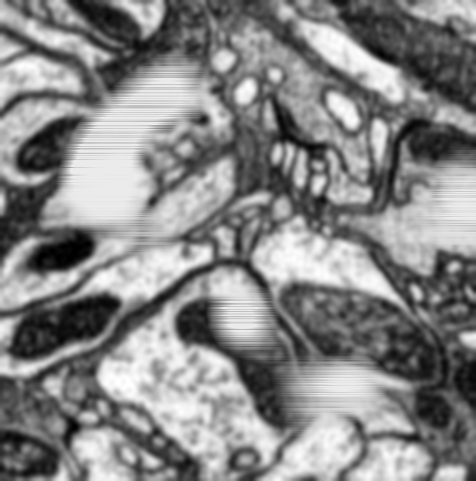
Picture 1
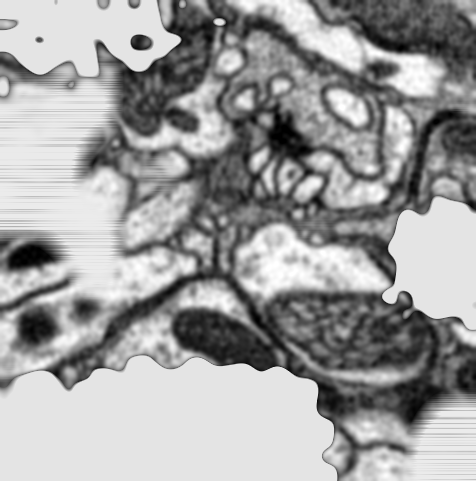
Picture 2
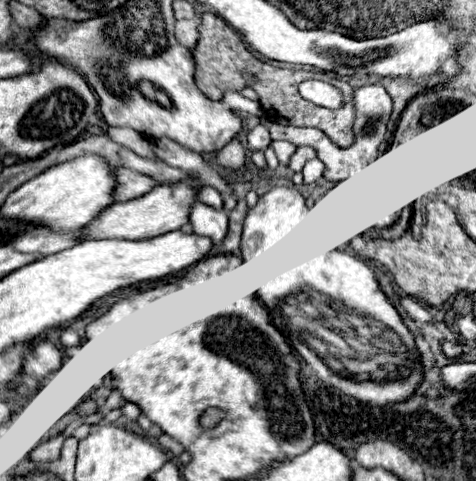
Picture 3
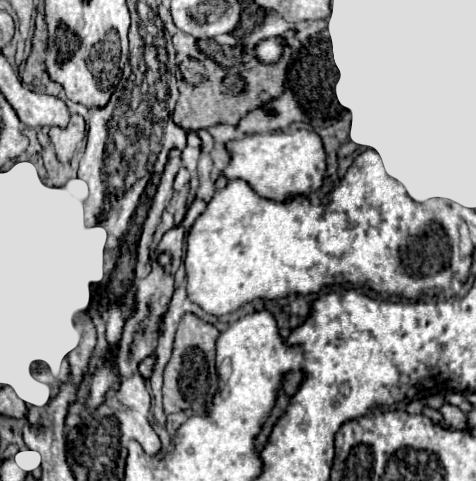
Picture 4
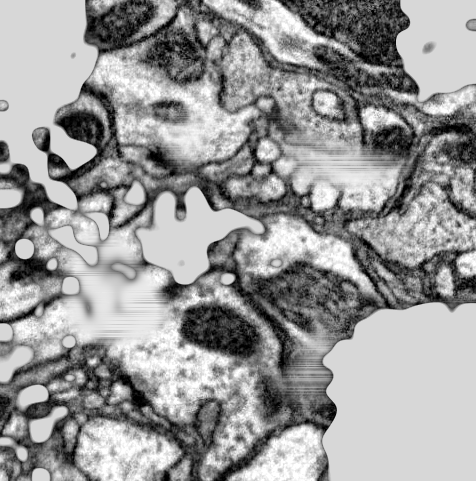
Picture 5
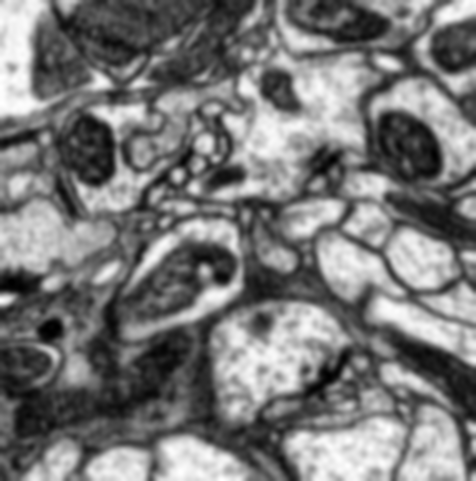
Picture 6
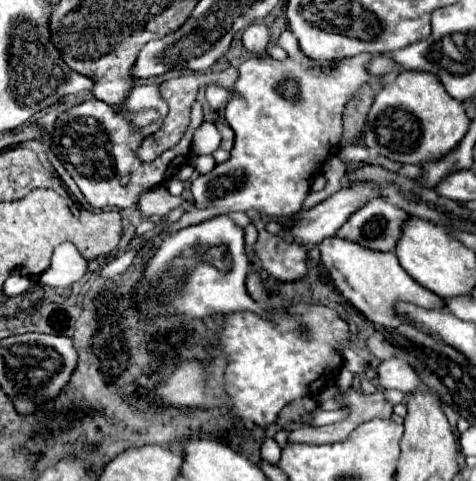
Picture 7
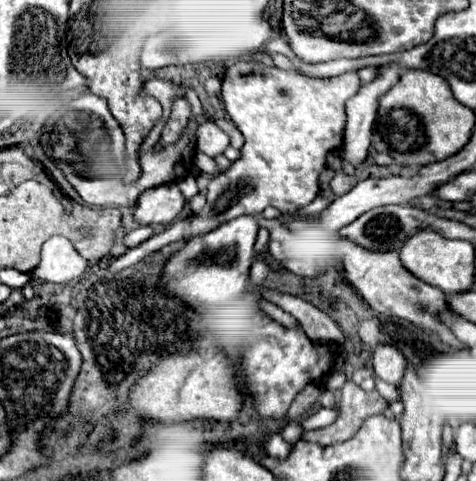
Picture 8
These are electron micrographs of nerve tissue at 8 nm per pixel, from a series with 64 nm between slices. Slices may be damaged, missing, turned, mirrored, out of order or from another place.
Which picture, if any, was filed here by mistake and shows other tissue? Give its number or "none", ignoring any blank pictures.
4

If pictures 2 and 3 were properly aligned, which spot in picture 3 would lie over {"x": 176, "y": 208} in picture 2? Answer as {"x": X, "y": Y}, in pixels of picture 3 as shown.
{"x": 190, "y": 198}

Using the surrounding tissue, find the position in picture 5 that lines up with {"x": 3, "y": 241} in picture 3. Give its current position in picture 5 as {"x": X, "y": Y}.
{"x": 32, "y": 272}

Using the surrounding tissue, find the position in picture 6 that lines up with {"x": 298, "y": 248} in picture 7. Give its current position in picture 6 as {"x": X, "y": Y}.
{"x": 296, "y": 244}

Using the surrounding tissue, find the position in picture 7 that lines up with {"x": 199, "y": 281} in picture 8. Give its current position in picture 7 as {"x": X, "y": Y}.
{"x": 196, "y": 276}

